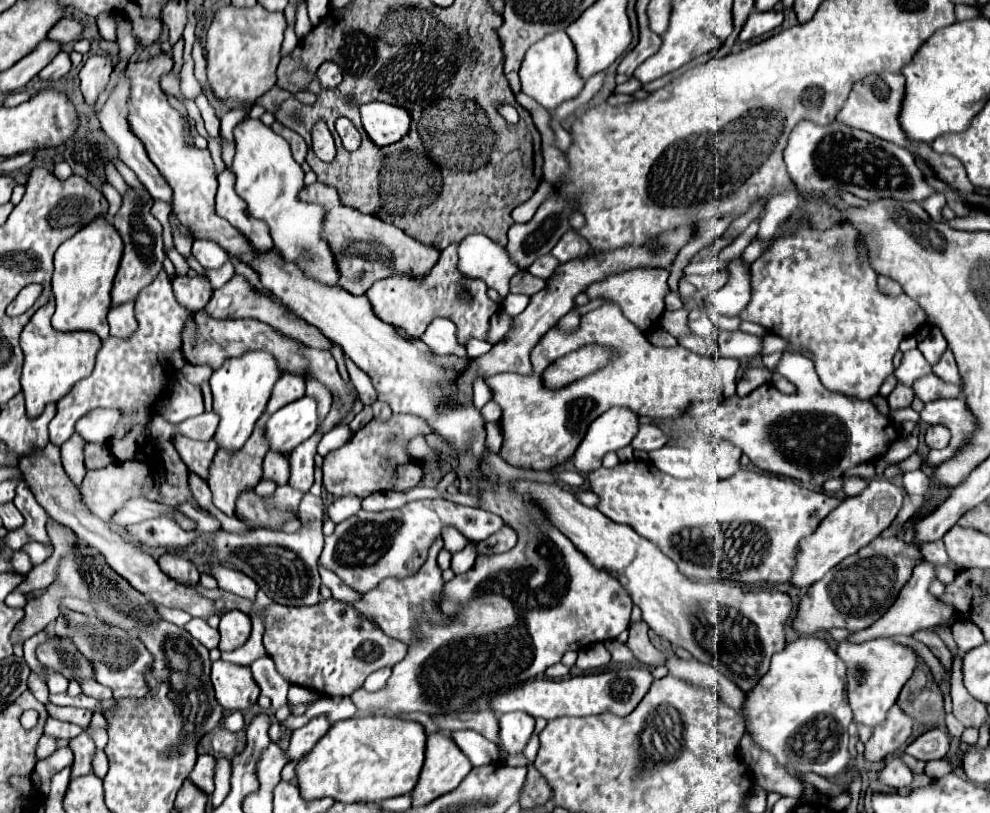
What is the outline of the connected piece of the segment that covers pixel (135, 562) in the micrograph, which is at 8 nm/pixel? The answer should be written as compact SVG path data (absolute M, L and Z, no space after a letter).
M49 443L45 449L39 449L33 455L21 457L19 459L19 469L21 469L21 473L25 477L25 483L29 485L31 493L35 495L39 505L49 513L49 517L53 517L61 525L71 527L83 543L87 543L87 545L95 547L99 553L103 553L103 557L111 565L111 569L115 569L115 573L119 573L123 579L127 579L133 589L137 589L139 593L147 595L155 603L161 603L165 607L183 609L191 617L209 619L211 615L221 615L221 611L215 609L215 601L213 599L205 599L205 597L201 597L201 593L195 593L195 589L177 585L173 579L163 575L159 565L157 565L157 561L149 553L145 553L137 543L125 541L119 533L113 531L113 527L109 523L97 519L95 515L91 515L85 509L85 505L79 503L79 491L69 481L67 473L61 467L61 457L59 457L59 447L57 445Z

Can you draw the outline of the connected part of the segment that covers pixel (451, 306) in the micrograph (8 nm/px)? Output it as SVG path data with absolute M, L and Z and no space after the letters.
M449 245L441 251L439 263L431 269L431 273L421 279L409 279L407 275L393 275L377 281L365 295L371 301L373 313L395 329L405 331L409 337L419 339L423 331L435 317L451 319L457 325L457 341L465 345L471 337L485 339L489 331L489 319L499 309L495 301L487 297L487 285L483 281L465 279L457 269L457 245Z

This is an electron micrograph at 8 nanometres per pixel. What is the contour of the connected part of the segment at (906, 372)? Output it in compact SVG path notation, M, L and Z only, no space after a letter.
M919 349L905 351L899 369L895 369L897 379L905 385L913 385L915 379L919 379L923 375L929 375L929 373L931 373L931 365L925 361L925 357L921 355Z

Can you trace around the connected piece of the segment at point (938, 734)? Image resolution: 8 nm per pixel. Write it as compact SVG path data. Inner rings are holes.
M931 729L931 731L923 733L905 749L905 753L913 755L915 759L921 759L921 761L943 759L945 751L949 751L949 735L947 735L947 731L941 731L941 729Z

